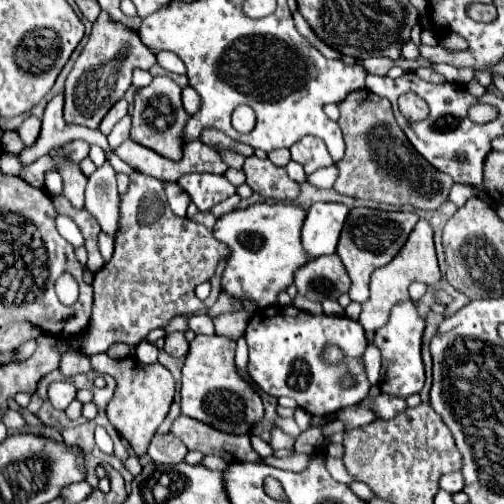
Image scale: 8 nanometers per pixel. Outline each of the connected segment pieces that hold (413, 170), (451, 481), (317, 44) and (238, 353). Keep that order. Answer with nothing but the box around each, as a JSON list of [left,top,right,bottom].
[[334,90,454,210],[440,472,464,494],[292,12,342,58],[235,336,249,374]]

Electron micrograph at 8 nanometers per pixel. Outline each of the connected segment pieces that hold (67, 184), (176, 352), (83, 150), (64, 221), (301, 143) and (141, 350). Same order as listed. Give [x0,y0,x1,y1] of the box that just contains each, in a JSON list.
[[58,160,88,208],[164,332,188,358],[62,140,90,162],[58,216,84,248],[290,136,334,174],[135,340,159,364]]

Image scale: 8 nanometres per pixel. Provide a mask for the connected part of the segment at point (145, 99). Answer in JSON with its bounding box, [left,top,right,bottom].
[130,76,190,160]

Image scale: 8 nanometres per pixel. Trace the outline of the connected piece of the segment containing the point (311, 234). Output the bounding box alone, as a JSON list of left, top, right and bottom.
[302,202,348,258]

